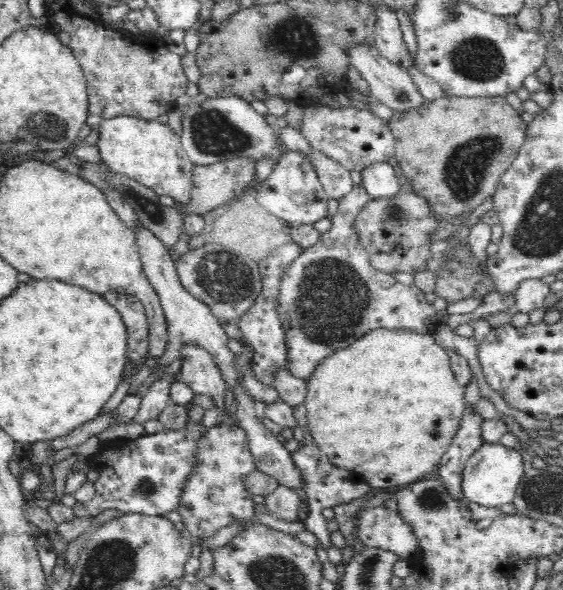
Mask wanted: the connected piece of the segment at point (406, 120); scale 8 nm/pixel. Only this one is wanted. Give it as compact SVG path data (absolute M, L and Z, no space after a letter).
M443 94L411 111L394 112L388 121L396 139L395 158L412 193L426 199L430 210L442 225L451 223L463 213L475 211L497 189L500 177L525 143L526 128L522 113L509 105L506 97L466 98Z

